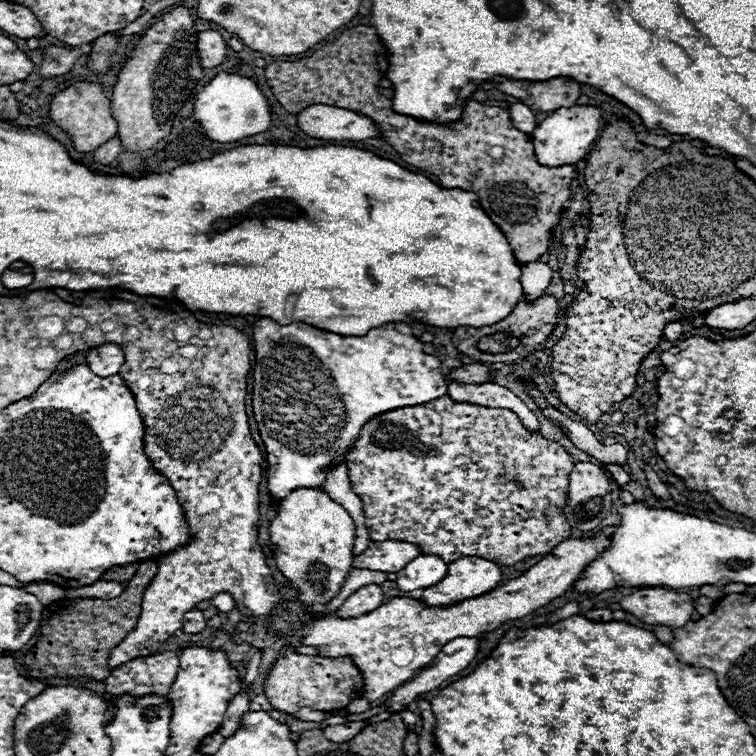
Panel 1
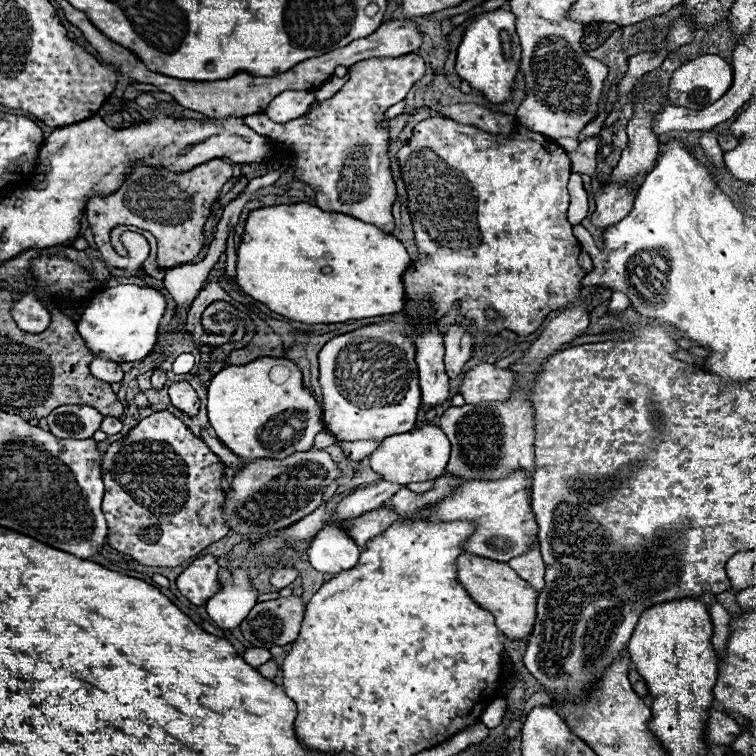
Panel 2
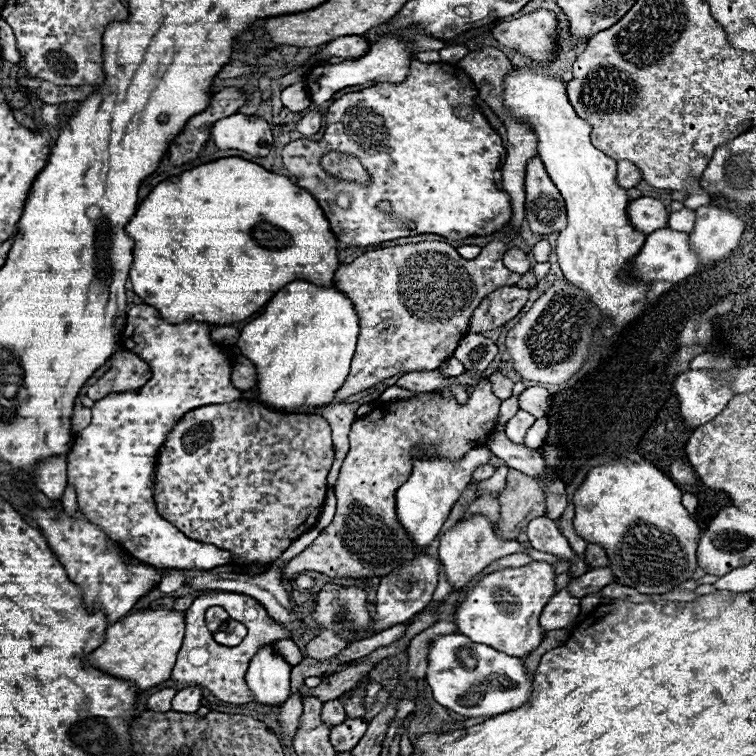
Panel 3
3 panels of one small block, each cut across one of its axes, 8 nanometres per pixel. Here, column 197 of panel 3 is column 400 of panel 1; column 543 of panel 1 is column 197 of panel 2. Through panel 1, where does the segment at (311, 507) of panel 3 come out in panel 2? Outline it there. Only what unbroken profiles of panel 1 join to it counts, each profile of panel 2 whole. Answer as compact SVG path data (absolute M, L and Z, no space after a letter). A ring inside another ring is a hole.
M162 410L162 412L154 412L148 418L140 420L124 438L116 440L110 444L110 448L104 454L104 462L102 462L102 470L104 470L104 500L102 500L102 512L106 516L108 522L108 544L112 548L116 548L118 552L124 552L128 556L132 556L136 562L144 564L144 566L154 566L154 568L176 568L176 566L184 566L188 560L192 560L196 554L200 554L204 548L208 548L210 544L218 542L220 538L226 536L226 522L224 522L224 490L222 490L222 478L224 478L224 464L222 460L210 452L210 448L196 436L192 434L186 424L176 418L172 412Z

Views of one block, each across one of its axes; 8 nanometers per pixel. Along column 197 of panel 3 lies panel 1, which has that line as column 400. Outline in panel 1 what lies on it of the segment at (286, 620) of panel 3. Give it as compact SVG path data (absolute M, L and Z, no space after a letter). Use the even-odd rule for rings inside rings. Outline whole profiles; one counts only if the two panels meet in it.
M420 554L420 558L414 558L412 562L408 562L408 566L404 566L404 570L398 572L398 588L404 592L412 592L412 590L424 590L430 588L434 584L438 584L448 572L448 564L430 554Z

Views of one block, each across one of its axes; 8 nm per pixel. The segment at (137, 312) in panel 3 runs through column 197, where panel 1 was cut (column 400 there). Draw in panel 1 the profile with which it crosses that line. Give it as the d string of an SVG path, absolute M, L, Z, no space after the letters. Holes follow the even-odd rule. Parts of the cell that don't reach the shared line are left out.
M260 318L252 330L252 342L256 352L256 364L252 368L252 410L266 450L266 486L278 500L284 500L298 488L322 488L328 470L346 460L364 422L374 418L374 414L396 410L396 406L430 402L448 392L440 360L422 352L424 344L404 322L384 324L370 330L366 336L340 336L304 322L282 326L270 318ZM382 540L382 542L372 542L364 554L356 556L354 566L388 574L388 572L402 570L418 554L420 554L420 548L410 542Z

